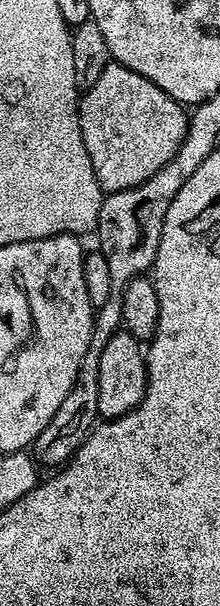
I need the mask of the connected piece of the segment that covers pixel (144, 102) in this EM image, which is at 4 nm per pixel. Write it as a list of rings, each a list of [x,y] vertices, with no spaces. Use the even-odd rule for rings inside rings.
[[[111,63],[95,87],[79,97],[83,143],[94,167],[94,177],[106,194],[139,187],[179,151],[189,130],[189,113],[155,83],[127,67]]]

